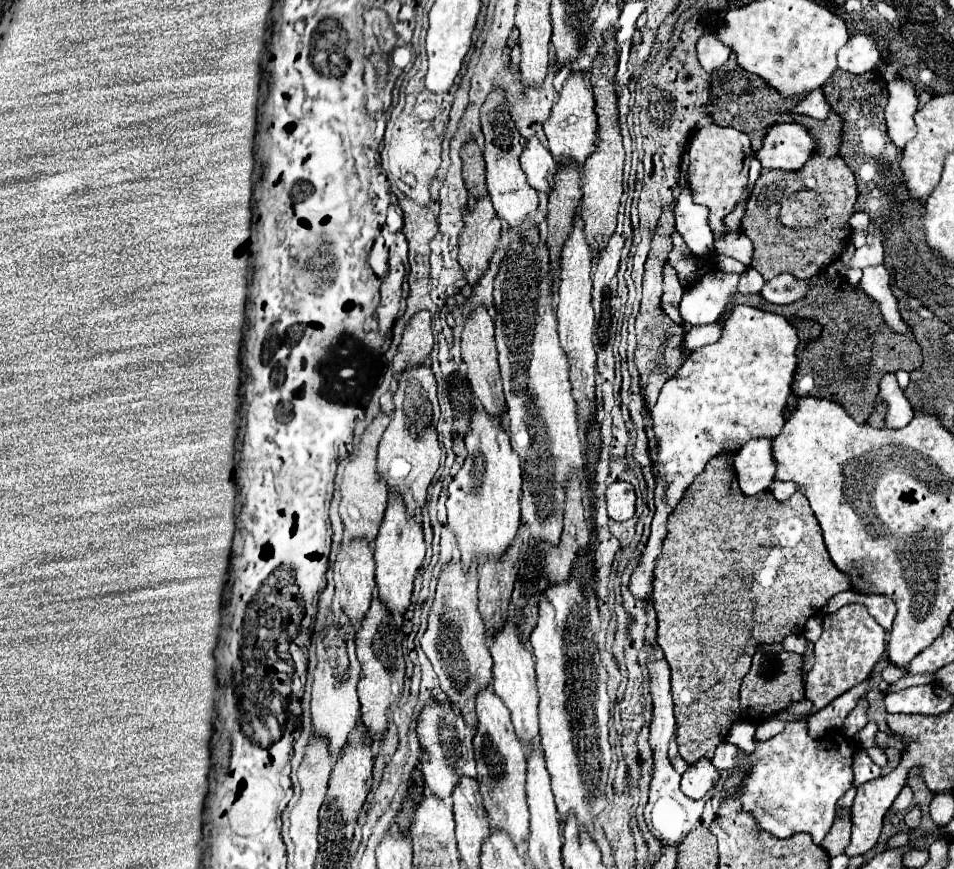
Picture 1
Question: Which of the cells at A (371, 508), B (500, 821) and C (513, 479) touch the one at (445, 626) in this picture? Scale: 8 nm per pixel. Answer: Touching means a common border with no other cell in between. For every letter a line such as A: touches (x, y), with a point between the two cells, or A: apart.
A: apart
B: touches (474, 706)
C: touches (468, 566)

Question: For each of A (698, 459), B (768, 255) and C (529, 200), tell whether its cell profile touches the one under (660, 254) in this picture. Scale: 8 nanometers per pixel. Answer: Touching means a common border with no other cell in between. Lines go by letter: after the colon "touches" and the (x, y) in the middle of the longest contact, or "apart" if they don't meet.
A: touches (666, 381)
B: apart
C: apart

